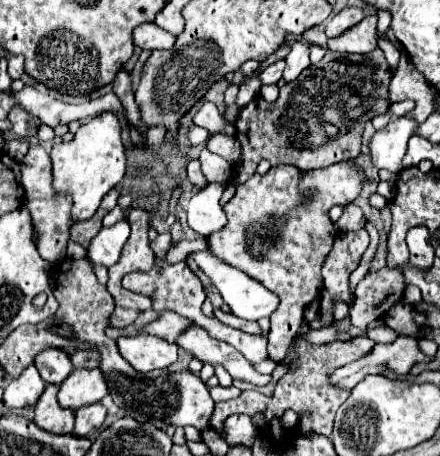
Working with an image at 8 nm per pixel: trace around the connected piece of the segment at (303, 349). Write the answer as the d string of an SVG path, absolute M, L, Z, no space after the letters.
M366 336L354 338L350 342L330 342L330 344L308 344L308 342L294 342L290 350L294 350L300 358L300 366L296 370L290 370L288 374L284 374L278 382L276 382L276 390L272 394L272 398L264 398L264 394L252 394L252 392L242 392L238 398L226 400L226 402L218 402L216 404L216 412L212 416L212 426L224 434L224 420L230 414L242 412L242 414L250 414L254 416L256 412L264 412L266 414L266 422L270 424L270 420L274 416L282 416L284 410L292 408L298 412L300 416L300 426L296 432L316 432L316 434L324 434L330 436L332 434L332 422L336 416L336 410L344 404L344 400L348 398L346 390L338 390L338 388L328 388L328 372L334 372L336 368L350 364L354 360L358 360L360 356L368 354L372 350L374 342L368 340Z

